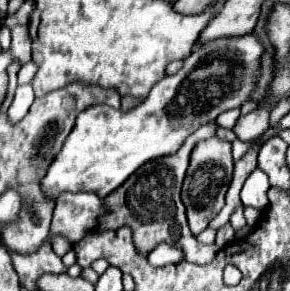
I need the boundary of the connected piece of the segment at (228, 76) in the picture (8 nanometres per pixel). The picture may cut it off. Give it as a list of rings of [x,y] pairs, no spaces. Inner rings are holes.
[[[255,35],[215,39],[215,41],[209,41],[209,43],[201,45],[197,51],[193,51],[185,59],[183,69],[177,75],[167,75],[165,79],[161,79],[137,109],[123,113],[123,111],[107,107],[107,105],[87,107],[77,117],[77,123],[75,123],[73,131],[69,133],[61,151],[57,153],[53,163],[49,165],[45,177],[41,179],[41,193],[55,201],[63,191],[93,191],[97,197],[105,199],[119,185],[123,185],[123,181],[133,171],[137,171],[145,161],[161,157],[161,155],[175,153],[181,147],[181,143],[195,129],[199,129],[203,125],[203,121],[205,123],[215,121],[215,117],[221,111],[241,107],[241,103],[247,101],[247,95],[253,89],[255,79],[259,75],[261,51],[263,51],[263,47],[261,47],[261,43],[257,41]]]

